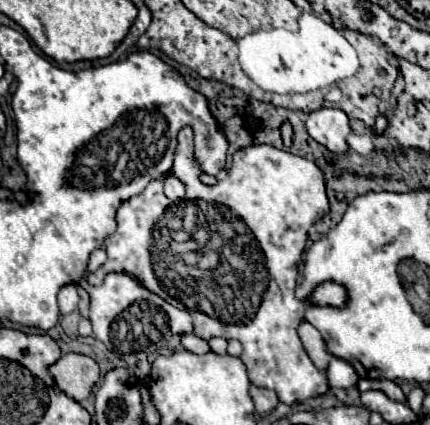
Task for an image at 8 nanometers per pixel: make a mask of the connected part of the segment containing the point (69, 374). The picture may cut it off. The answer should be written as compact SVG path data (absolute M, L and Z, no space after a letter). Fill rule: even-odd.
M79 353L63 355L49 371L53 373L57 387L77 403L85 401L99 381L99 365L91 357Z

